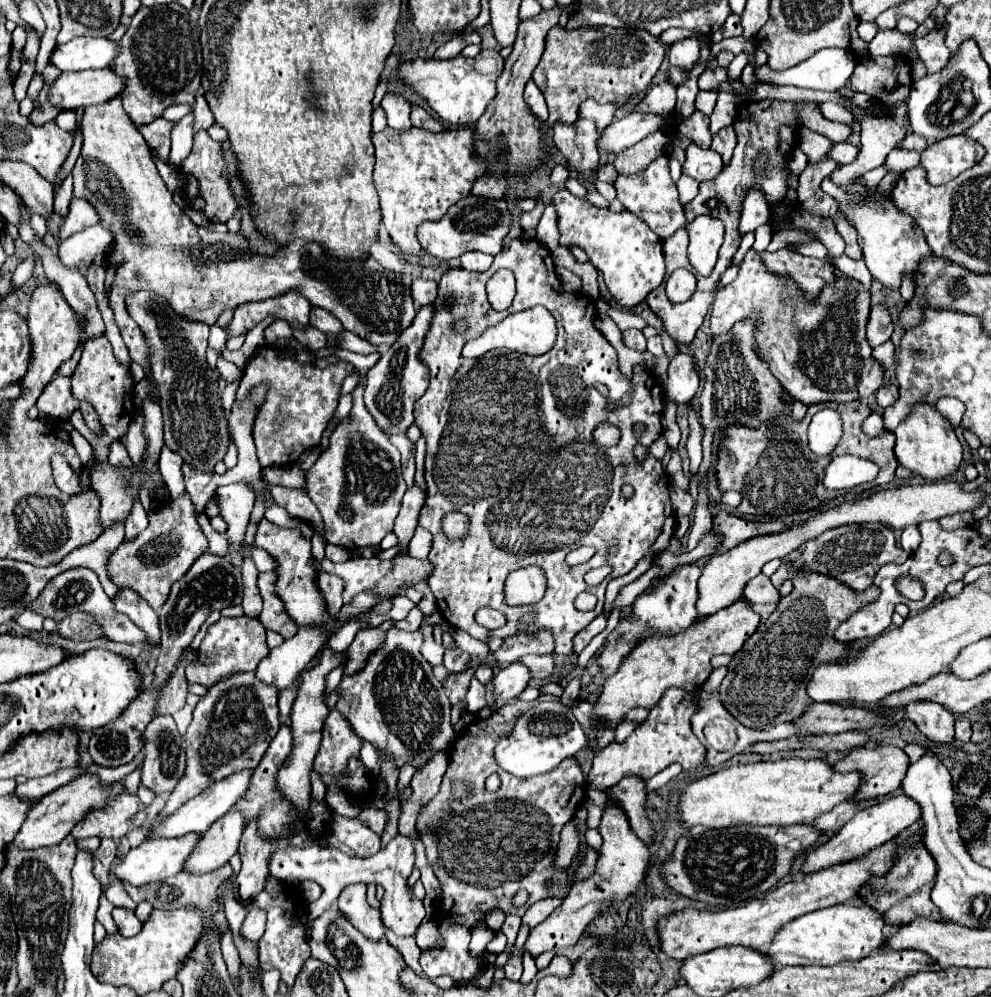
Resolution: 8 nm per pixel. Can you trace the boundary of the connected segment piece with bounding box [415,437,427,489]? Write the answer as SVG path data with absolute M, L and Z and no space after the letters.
M419 437L419 441L415 443L415 447L417 447L417 475L415 475L415 479L417 481L421 481L421 485L423 485L423 489L427 487L425 485L425 477L423 477L423 459L425 459L425 439L423 437Z

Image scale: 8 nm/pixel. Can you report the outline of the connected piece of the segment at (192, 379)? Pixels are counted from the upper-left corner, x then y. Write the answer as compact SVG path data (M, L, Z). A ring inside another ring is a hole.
M149 291L129 293L125 303L127 313L135 319L147 343L153 379L161 395L165 445L191 467L211 473L227 453L229 431L227 413L221 405L223 383L215 369L207 369L205 361L209 325L185 319L163 297Z

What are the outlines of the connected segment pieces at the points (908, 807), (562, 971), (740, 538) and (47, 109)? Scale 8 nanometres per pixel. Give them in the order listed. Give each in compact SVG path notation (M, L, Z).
M899 793L899 795L893 797L893 799L883 801L883 803L879 803L879 805L867 807L867 809L859 811L849 823L845 823L829 841L825 841L823 845L815 847L815 849L807 855L801 873L803 873L803 875L811 875L811 873L817 873L817 871L821 871L821 869L839 865L839 863L855 861L855 859L867 855L871 849L875 849L875 847L891 841L899 831L907 829L909 825L913 825L913 823L919 821L919 819L921 819L919 807L915 807L915 803L911 803L911 799L907 799L903 793Z
M553 957L551 965L545 971L539 971L537 977L545 977L545 975L557 975L557 977L567 977L571 975L571 963L567 957Z
M717 513L717 517L713 519L713 529L723 535L723 543L717 551L717 553L723 553L747 539L753 539L759 535L781 533L783 529L787 529L787 525L783 521L767 521L767 523L743 521L741 517L731 515L731 513Z
M45 84L42 90L39 93L39 108L34 109L31 114L28 116L30 122L35 126L41 126L46 122L53 120L56 116L62 111L59 107L51 105L47 101L49 89L51 84Z

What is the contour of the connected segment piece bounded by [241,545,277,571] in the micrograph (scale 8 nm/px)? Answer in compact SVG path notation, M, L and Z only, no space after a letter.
M243 545L241 553L243 553L243 557L253 557L253 561L255 561L259 571L275 571L277 569L275 559L267 551L263 551L263 549L253 549L253 547L249 549L249 547Z

